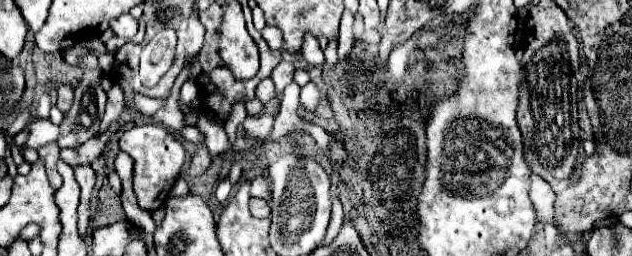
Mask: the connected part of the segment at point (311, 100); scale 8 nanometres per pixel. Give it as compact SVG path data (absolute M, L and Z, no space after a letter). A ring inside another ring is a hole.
M308 82L308 84L302 88L302 92L300 92L300 104L302 104L306 110L314 112L316 106L318 106L318 102L320 102L320 90L316 88L316 84Z

